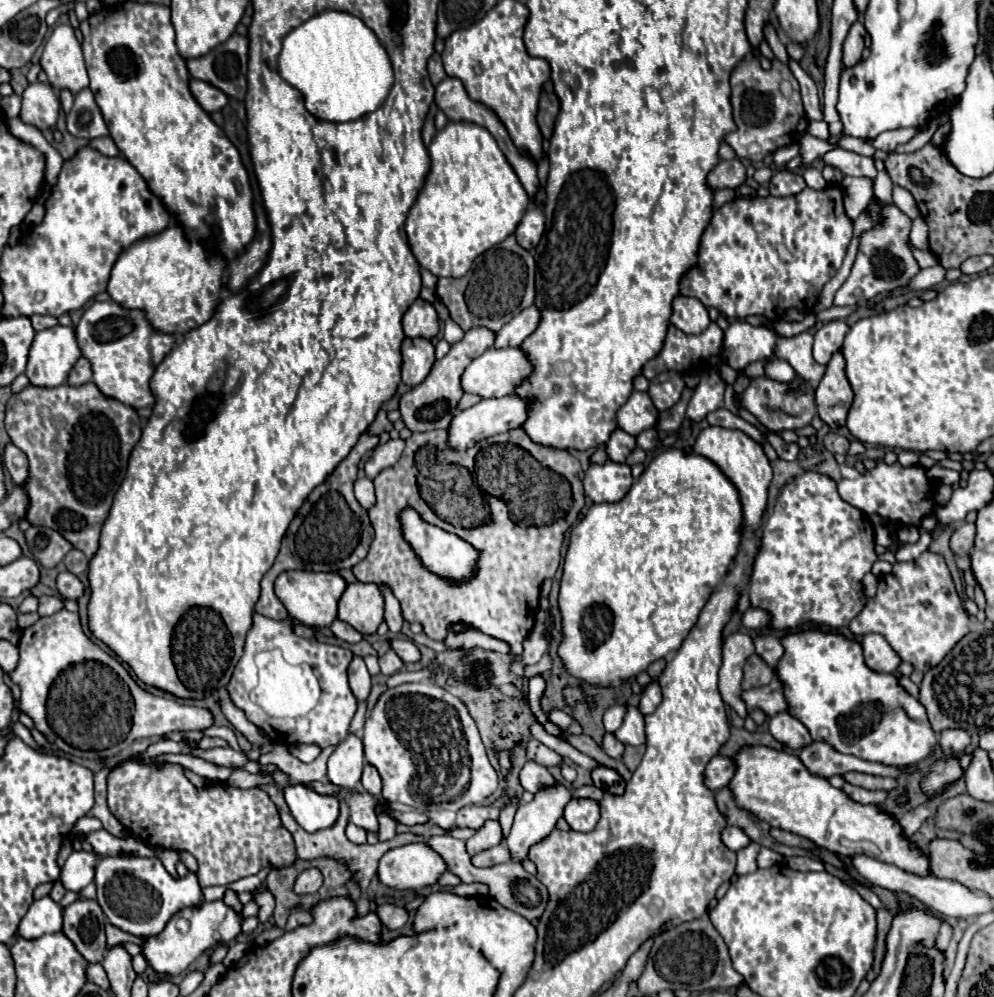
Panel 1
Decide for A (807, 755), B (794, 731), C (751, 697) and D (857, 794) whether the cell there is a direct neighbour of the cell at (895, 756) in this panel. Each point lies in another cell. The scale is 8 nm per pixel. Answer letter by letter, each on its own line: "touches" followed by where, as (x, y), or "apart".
A: touches (857, 756)
B: touches (802, 723)
C: touches (782, 691)
D: apart

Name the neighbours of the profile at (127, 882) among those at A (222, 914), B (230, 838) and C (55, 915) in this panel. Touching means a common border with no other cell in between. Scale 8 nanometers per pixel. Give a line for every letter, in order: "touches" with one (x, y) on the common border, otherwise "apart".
A: touches (172, 916)
B: touches (198, 880)
C: apart

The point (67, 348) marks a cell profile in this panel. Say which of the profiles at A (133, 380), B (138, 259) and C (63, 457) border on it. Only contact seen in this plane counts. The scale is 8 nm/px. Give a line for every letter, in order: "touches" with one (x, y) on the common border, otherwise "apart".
A: touches (76, 341)
B: apart
C: touches (46, 386)

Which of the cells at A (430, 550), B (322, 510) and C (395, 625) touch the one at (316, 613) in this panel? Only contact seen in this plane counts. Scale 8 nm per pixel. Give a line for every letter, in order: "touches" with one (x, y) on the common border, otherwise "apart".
A: apart
B: touches (290, 570)
C: apart

